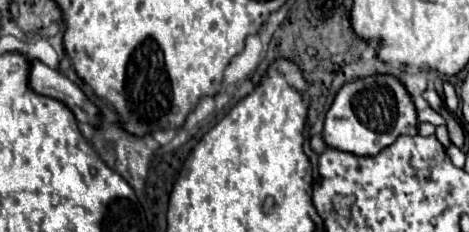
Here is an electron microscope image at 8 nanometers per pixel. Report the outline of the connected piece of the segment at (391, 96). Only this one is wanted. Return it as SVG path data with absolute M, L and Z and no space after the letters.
M374 74L348 82L336 94L328 114L322 138L328 148L350 152L356 156L374 156L394 144L402 134L418 132L416 106L406 88L386 74Z

